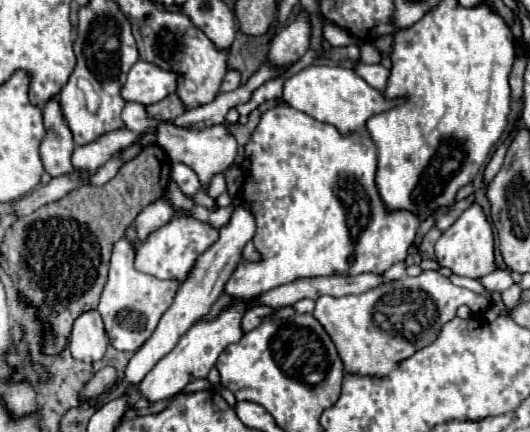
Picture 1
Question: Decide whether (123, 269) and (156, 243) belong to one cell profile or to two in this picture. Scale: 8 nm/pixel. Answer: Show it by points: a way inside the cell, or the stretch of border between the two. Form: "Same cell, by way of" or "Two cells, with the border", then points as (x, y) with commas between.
Two cells, with the border (136, 251), (134, 264), (135, 267), (141, 273), (146, 273), (148, 276), (153, 276), (157, 279), (179, 280), (180, 282)

